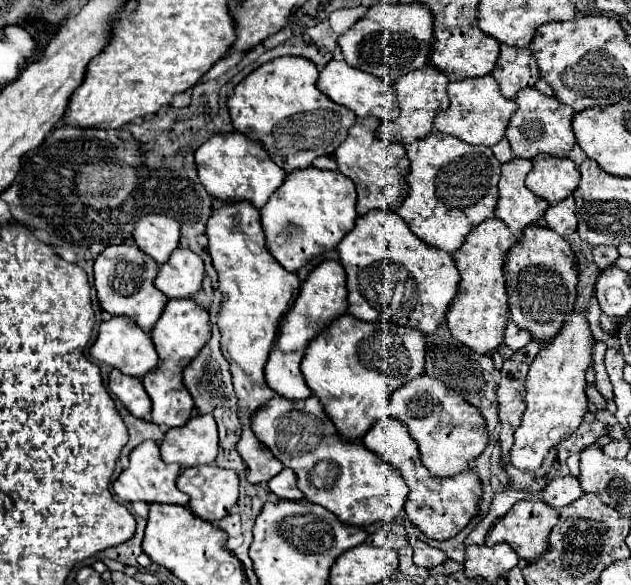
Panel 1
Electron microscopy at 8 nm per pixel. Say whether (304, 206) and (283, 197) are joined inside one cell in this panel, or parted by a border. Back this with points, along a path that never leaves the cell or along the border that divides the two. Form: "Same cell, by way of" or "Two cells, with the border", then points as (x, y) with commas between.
Same cell, by way of (293, 199)

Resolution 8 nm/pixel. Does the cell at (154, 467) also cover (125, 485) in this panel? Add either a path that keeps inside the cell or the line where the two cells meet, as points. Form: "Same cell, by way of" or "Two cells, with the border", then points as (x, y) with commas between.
Same cell, by way of (136, 470)

